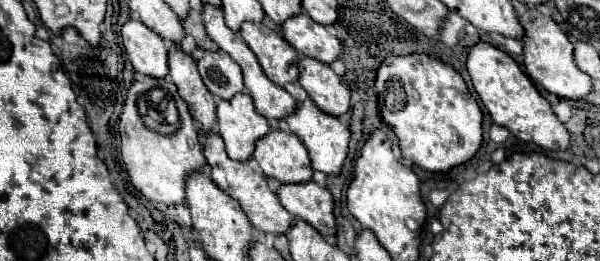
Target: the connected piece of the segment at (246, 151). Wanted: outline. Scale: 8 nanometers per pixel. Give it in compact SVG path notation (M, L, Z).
M237 94L231 100L219 100L217 120L227 154L237 162L247 162L253 156L255 142L269 132L269 122L255 112L253 100L247 94Z

